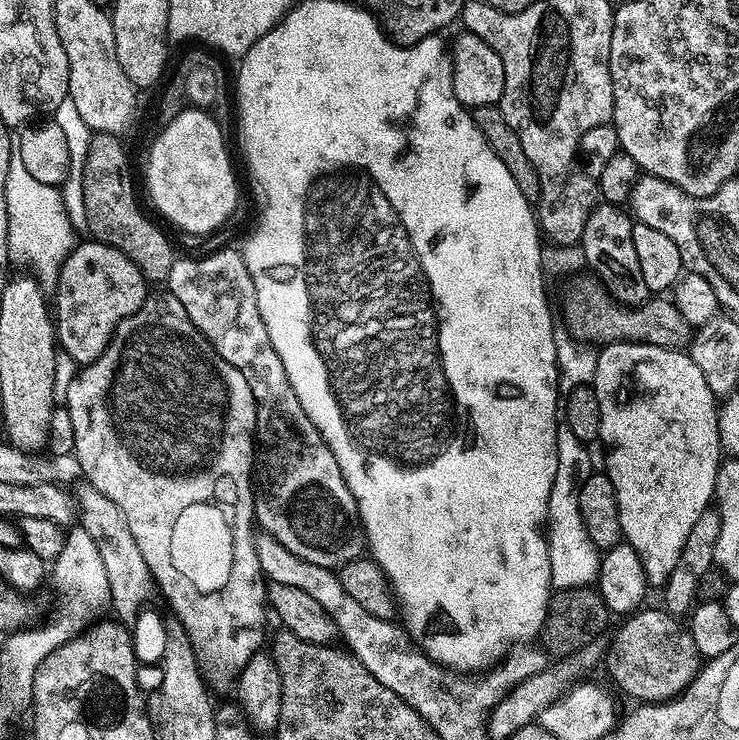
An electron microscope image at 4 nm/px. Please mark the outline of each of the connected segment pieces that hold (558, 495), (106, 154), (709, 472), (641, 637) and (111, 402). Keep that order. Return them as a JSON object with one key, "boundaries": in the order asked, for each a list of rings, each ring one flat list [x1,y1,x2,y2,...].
{"boundaries":[[[561,423,556,429,556,445,558,446,558,474,554,474,554,482,550,486,550,502,548,503,548,518,546,521,546,541,548,548,548,558,550,560,550,578,552,579,551,585,553,589,559,590,562,588,586,588,595,585,596,575,600,572,600,557,602,555,601,549,594,546,594,542,590,542,590,534,586,534,586,526,582,526,582,514,578,510,578,498,576,493,579,492,582,482,587,476,592,475,594,471,594,465,592,465,592,456,590,453,589,445,582,443,578,438,574,436,573,431,570,430,570,426,566,423]],[[96,134,91,137,89,150,80,176,82,197,85,198,87,231,91,239,110,246,130,258,134,266,149,282,167,281,174,259,172,244,144,217,136,201,136,188,132,185,132,172,128,169,128,156,121,141,115,136]],[[639,342,603,345,590,384,596,389,602,410,599,443,608,444,612,451,603,467,614,486,623,543,632,546,642,560,649,585,663,589,670,574,674,574,674,566,678,566,678,558,682,558,682,546,686,546,694,522,702,518,716,494,716,471,722,463,718,397,706,386,702,370,694,366,687,351]],[[641,607,606,644,606,665,612,680,636,702,663,702,680,695,696,678,702,657,687,627,663,607]],[[167,290,153,291,137,312,127,316,116,327,112,339,104,347,104,353,77,371,74,382,70,382,66,407,70,414,70,423,74,426,74,460,80,463,80,468,84,471,83,479,93,484,102,494,106,494,106,498,110,498,110,502,114,502,118,510,126,514,130,534,134,534,134,542,138,542,142,558,146,558,146,566,155,587,168,599,175,612,173,615,192,640,192,649,196,652,203,671,208,676,235,677,244,669,246,662,250,662,252,655,261,651,263,644,260,643,264,640,264,628,266,629,266,581,260,570,254,531,252,532,256,511,253,480,256,403,250,390,250,382,246,382,242,373,234,370,234,366,230,366,230,362,226,362,226,358,222,358,222,354,214,350,212,343,198,331,194,322,190,322,178,298,174,298]]]}

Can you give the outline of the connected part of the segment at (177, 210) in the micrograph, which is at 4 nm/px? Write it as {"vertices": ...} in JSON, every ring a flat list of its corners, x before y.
{"vertices":[[186,108,182,114,178,114,173,120,167,121,163,125,160,137,152,144,152,149,148,152,148,196,152,199,152,204,173,224,176,228,181,228,184,232,189,232,192,236,204,236,207,232,212,232,215,228,220,228,232,216,232,211,236,208,236,172,232,169,232,160,228,157,228,148,224,145,224,132,216,125,217,117,199,108]]}

